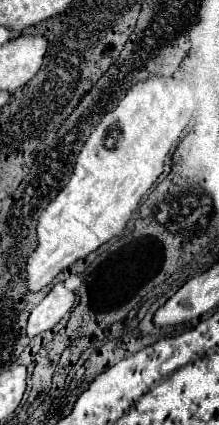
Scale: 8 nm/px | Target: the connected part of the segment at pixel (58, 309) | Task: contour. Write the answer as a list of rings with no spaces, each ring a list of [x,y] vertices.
[[[55,283],[49,295],[31,311],[29,321],[27,321],[27,337],[35,337],[43,331],[53,329],[65,313],[71,311],[75,303],[75,295],[63,287],[63,283]]]

